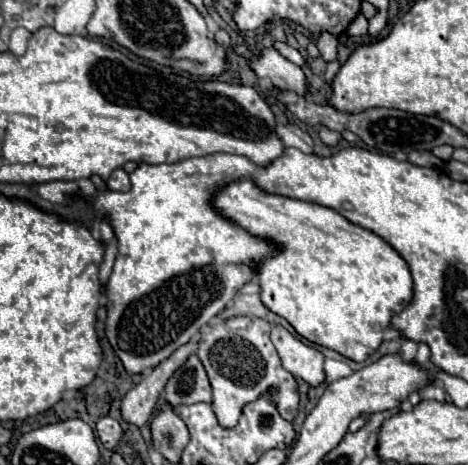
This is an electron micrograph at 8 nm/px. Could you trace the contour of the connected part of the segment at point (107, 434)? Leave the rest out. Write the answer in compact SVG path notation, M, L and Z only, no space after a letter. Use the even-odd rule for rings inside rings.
M110 416L101 417L95 430L98 439L105 447L115 447L122 437L122 428L119 422Z

